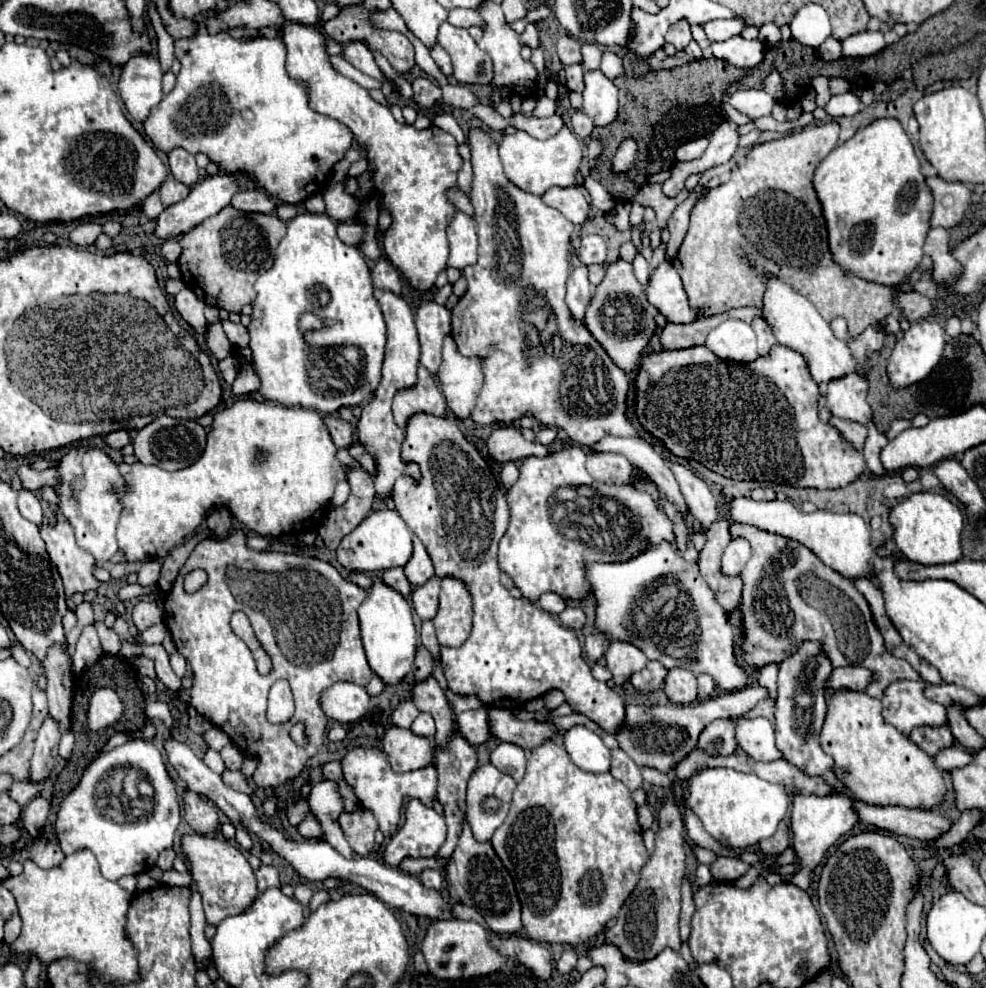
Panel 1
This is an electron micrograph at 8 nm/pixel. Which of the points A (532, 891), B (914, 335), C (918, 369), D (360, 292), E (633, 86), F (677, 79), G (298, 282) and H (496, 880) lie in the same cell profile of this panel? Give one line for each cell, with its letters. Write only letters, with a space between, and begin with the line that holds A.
A
B C
D G
E F
H

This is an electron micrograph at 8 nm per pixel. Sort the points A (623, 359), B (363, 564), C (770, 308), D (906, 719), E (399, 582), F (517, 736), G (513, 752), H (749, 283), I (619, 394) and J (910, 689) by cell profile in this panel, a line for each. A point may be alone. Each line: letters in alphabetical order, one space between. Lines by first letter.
A
B
C
D J
E
F
G
H
I

